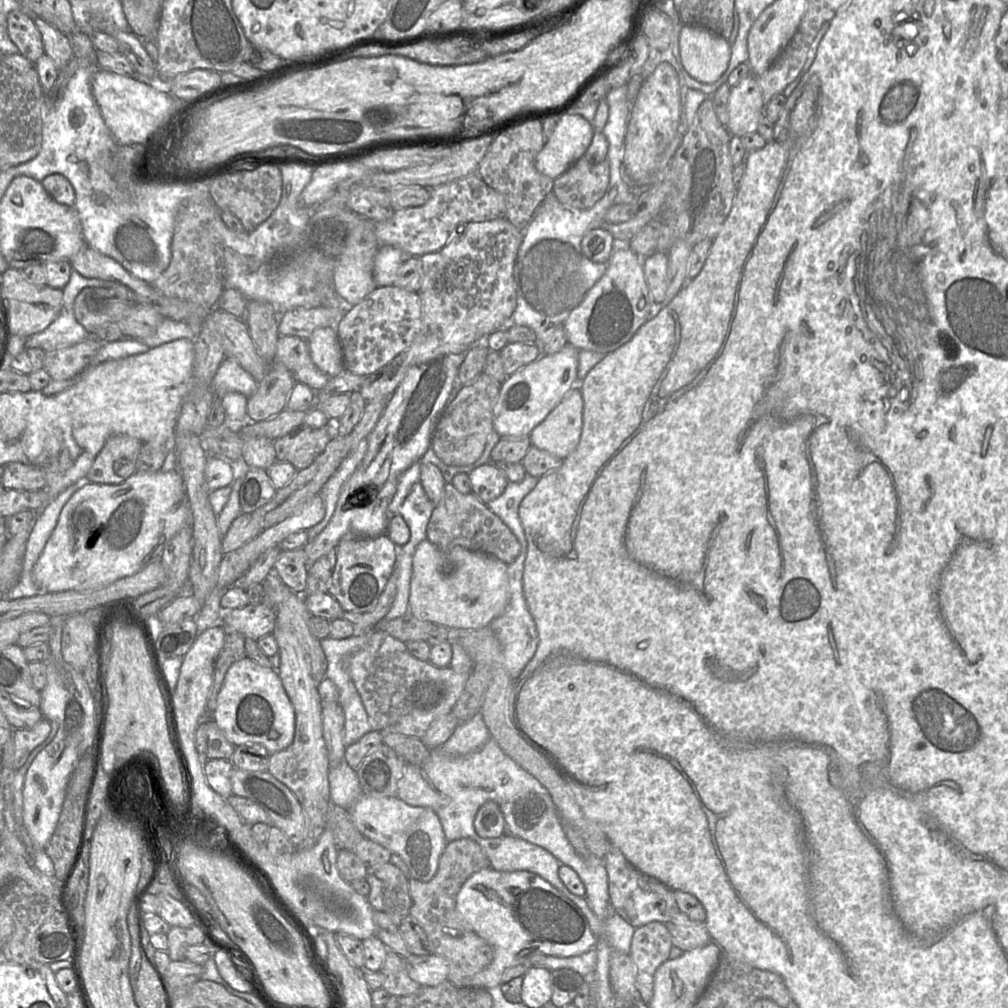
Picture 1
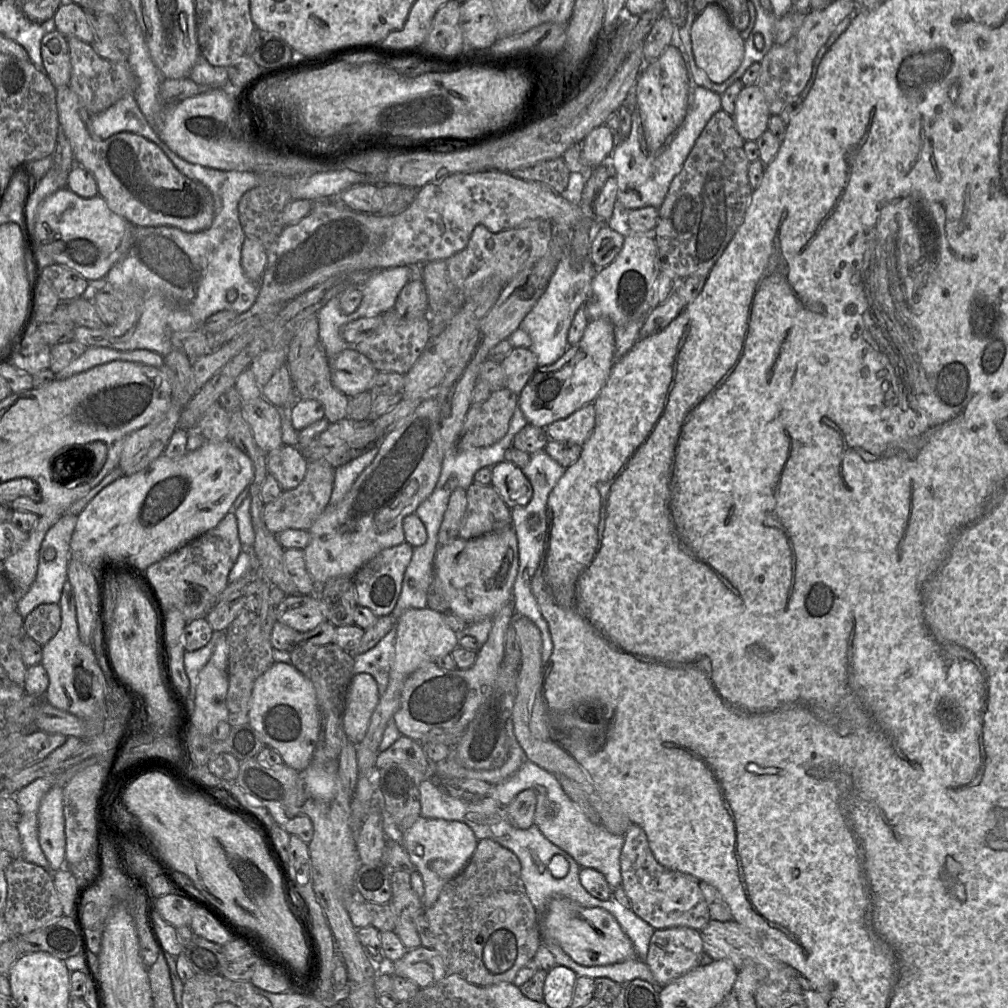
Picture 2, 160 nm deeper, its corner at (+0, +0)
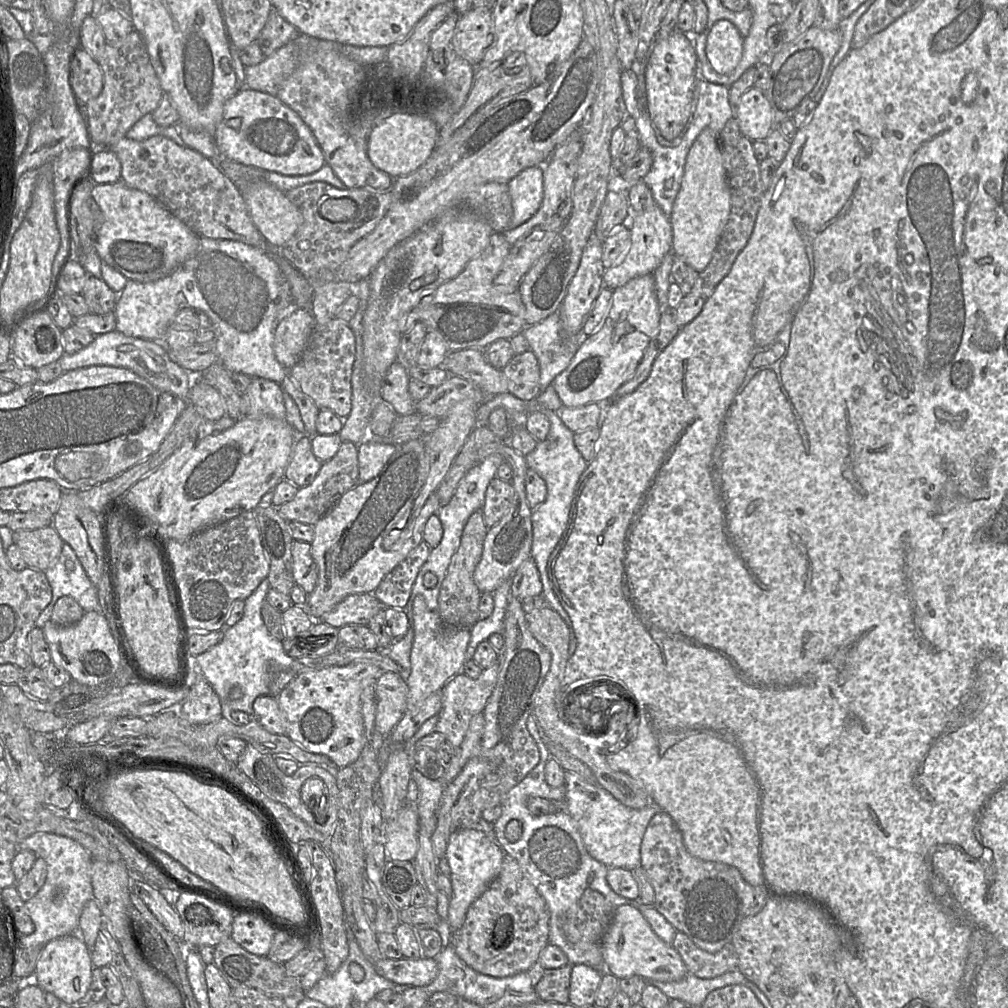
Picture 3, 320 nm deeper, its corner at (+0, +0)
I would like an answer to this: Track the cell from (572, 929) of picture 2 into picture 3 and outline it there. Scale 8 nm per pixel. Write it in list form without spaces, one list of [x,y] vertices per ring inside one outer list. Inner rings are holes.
[[[633,905],[615,908],[612,921],[603,935],[601,948],[608,973],[619,979],[638,975],[646,980],[674,982],[688,975],[680,954],[655,934],[639,909]]]

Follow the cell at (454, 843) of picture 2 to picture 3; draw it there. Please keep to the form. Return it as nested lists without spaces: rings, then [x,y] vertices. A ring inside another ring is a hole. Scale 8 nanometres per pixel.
[[[477,828],[458,829],[451,834],[444,859],[450,869],[452,894],[449,901],[447,917],[443,920],[451,925],[453,931],[456,931],[463,925],[470,905],[485,891],[489,883],[498,875],[504,854],[504,851],[497,842],[490,839],[486,833]]]

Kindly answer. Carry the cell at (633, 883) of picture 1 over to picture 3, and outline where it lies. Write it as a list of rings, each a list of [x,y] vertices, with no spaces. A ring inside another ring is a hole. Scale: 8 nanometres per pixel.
[[[665,812],[650,820],[641,842],[640,866],[655,893],[653,907],[677,932],[687,935],[699,948],[719,952],[732,942],[745,920],[743,904],[753,901],[756,887],[750,885],[735,867],[704,861],[689,853],[683,836]]]

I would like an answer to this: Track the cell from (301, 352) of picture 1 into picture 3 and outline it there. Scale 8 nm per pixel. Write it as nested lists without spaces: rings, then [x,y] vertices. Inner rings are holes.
[[[398,361],[390,366],[384,377],[381,397],[389,402],[399,415],[416,413],[416,401],[408,390],[409,382],[407,370]]]

